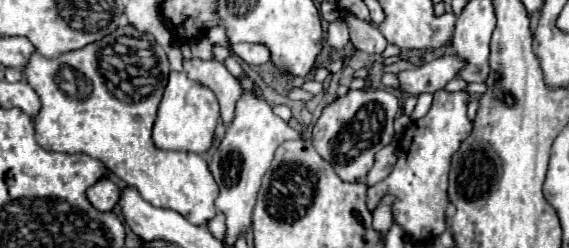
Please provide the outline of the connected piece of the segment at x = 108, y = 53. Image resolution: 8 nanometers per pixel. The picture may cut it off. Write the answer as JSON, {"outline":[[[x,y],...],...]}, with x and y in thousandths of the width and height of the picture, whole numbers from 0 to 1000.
{"outline":[[[228,97],[207,105],[197,137],[151,177],[148,194],[112,210],[102,234],[77,234],[74,218],[60,210],[39,290],[60,371],[70,387],[70,444],[56,492],[63,573],[74,597],[116,621],[148,613],[155,629],[169,629],[214,734],[236,750],[257,815],[278,839],[309,847],[337,903],[359,911],[362,887],[380,871],[376,806],[383,790],[383,758],[359,637],[341,613],[278,605],[267,581],[269,500],[299,298],[292,210],[267,137],[246,129]]]}

